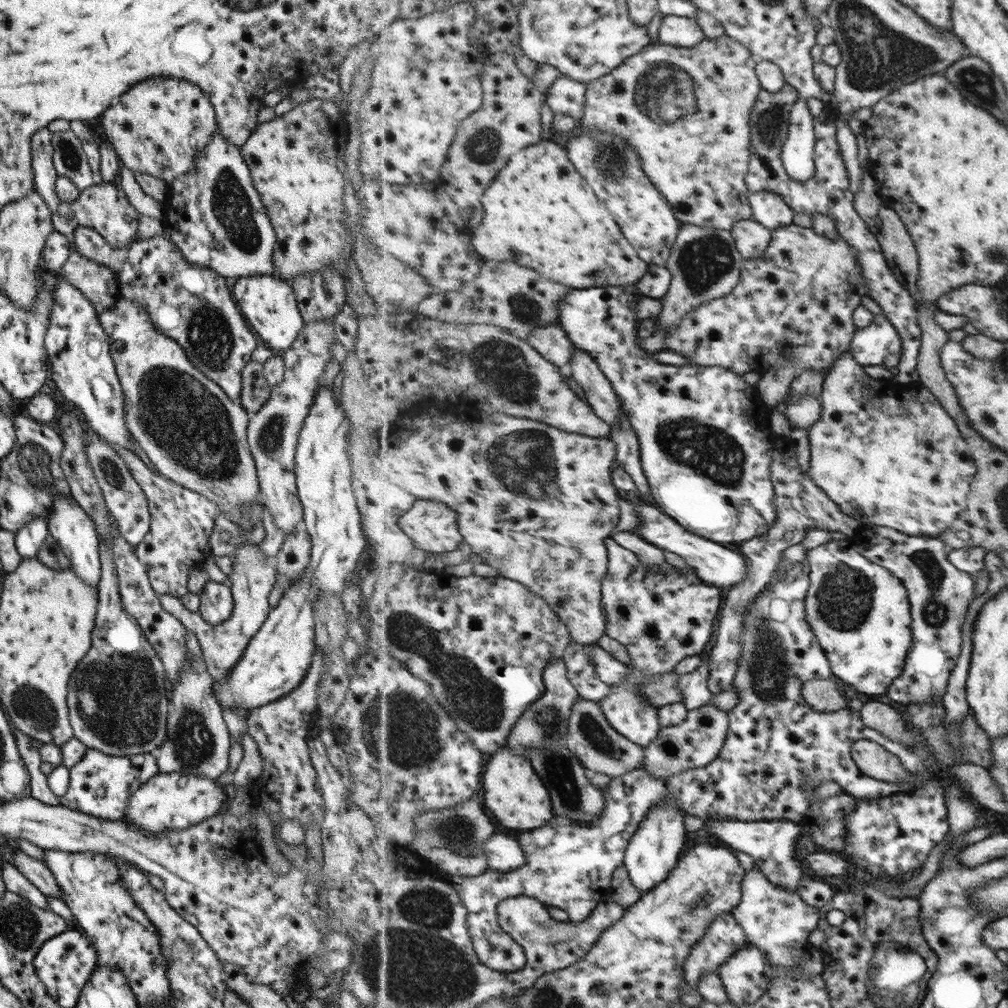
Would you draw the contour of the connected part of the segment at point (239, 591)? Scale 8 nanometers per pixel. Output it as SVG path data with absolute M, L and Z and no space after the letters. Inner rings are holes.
M243 543L241 547L235 547L230 553L232 569L228 574L227 585L230 588L233 608L227 620L221 624L207 624L202 622L200 614L190 612L181 605L178 598L169 595L158 595L159 604L174 616L177 621L189 632L193 632L202 652L206 672L214 681L221 680L231 667L239 660L240 654L245 650L248 640L258 631L259 627L269 612L267 596L273 588L276 570L269 564L269 557L265 556L259 545L255 543Z

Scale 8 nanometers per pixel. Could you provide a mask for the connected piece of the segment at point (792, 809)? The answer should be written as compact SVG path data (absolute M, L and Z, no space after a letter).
M796 562L793 568L786 570L784 574L784 578L778 580L778 582L771 582L758 597L757 600L752 604L749 612L746 612L745 615L745 626L743 626L743 636L744 636L744 643L743 643L743 653L746 655L746 658L743 658L744 664L742 665L742 669L737 671L737 676L734 678L733 687L737 687L740 701L735 708L732 708L729 713L730 718L730 727L728 732L727 740L721 749L721 752L718 754L718 757L713 761L710 762L706 767L703 768L690 768L685 772L671 775L665 779L657 778L657 777L650 777L650 774L642 770L642 766L637 767L636 769L630 770L621 776L615 777L612 779L608 787L603 789L603 796L606 800L605 803L605 810L602 812L602 817L598 818L597 820L591 821L591 824L583 824L583 821L576 821L571 820L567 817L553 817L549 820L549 824L545 824L545 828L537 828L537 830L531 830L531 832L525 832L521 838L519 838L518 842L521 843L521 848L525 850L527 854L527 864L525 866L521 866L521 868L516 869L512 872L500 872L494 869L491 869L485 874L481 874L481 876L461 876L461 875L452 875L451 880L454 882L453 888L461 894L461 900L466 904L467 908L470 910L469 916L469 925L470 925L470 933L471 938L474 941L475 952L477 952L477 956L479 956L479 960L481 960L481 964L485 964L485 966L489 966L491 970L497 970L497 972L514 972L517 970L522 969L526 965L526 953L523 948L509 935L505 932L501 926L501 923L498 921L498 907L499 904L502 903L503 900L512 898L512 897L519 897L519 896L529 896L533 899L541 901L545 906L550 907L559 907L565 910L567 914L569 914L569 921L572 922L584 922L590 918L591 915L594 914L595 908L599 907L600 903L603 903L606 900L611 900L611 895L613 896L613 874L615 874L615 870L619 868L619 866L624 865L626 860L626 848L630 846L630 841L633 836L635 836L635 832L639 830L639 826L643 824L642 820L646 818L647 813L653 807L659 807L660 804L665 799L675 799L678 802L678 806L685 814L698 816L699 818L704 818L706 821L712 817L718 818L734 818L735 820L740 820L743 823L751 823L755 821L793 821L798 823L799 821L803 820L803 818L808 813L808 808L810 807L810 798L808 794L804 790L804 782L806 782L806 776L808 776L808 780L810 780L810 784L812 784L812 788L816 788L816 786L821 786L821 784L825 784L825 782L836 782L841 786L841 790L843 792L849 793L854 798L863 798L863 799L875 799L875 798L883 798L884 796L891 796L892 794L899 793L899 792L907 792L907 790L911 790L914 788L912 784L908 782L887 782L884 780L877 780L875 777L867 776L859 767L858 764L855 762L854 757L852 756L852 748L855 742L860 740L868 740L868 741L875 741L879 745L889 749L892 753L895 753L897 757L902 760L902 763L910 770L910 773L915 775L921 776L922 779L926 779L929 776L928 766L926 765L926 760L930 758L930 754L928 753L929 746L929 738L927 738L925 730L918 728L912 723L909 724L908 728L914 734L914 738L917 738L918 745L916 747L910 747L909 745L900 743L899 741L893 740L890 736L886 736L885 733L874 729L873 727L869 728L862 719L861 710L857 712L851 711L851 708L848 706L844 709L841 709L837 712L819 712L815 710L811 705L808 704L806 701L806 697L802 693L804 684L808 680L813 679L828 679L829 676L833 676L834 672L832 671L832 666L830 665L830 660L828 659L826 650L822 647L822 644L819 642L818 636L813 628L811 628L810 620L807 618L807 611L806 611L806 598L808 592L810 591L810 584L811 584L811 572L810 566L805 566L805 564L801 564L800 562Z

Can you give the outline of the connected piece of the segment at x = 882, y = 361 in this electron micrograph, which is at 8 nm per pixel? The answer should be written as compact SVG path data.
M883 315L865 328L858 328L850 350L855 361L864 366L899 367L903 354L902 336Z

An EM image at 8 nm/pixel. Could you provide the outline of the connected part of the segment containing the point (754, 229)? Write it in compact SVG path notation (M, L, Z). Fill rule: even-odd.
M753 218L735 223L732 232L743 258L762 257L770 247L773 231Z

